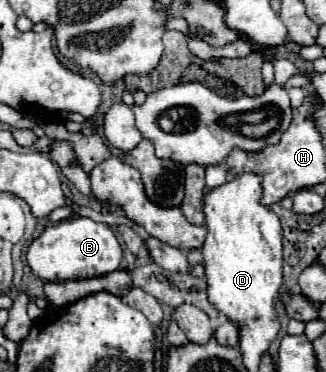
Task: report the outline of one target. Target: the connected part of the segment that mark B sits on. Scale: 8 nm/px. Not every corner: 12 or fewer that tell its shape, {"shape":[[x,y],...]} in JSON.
{"shape":[[81,216],[47,226],[27,248],[33,274],[117,270],[111,226]]}

